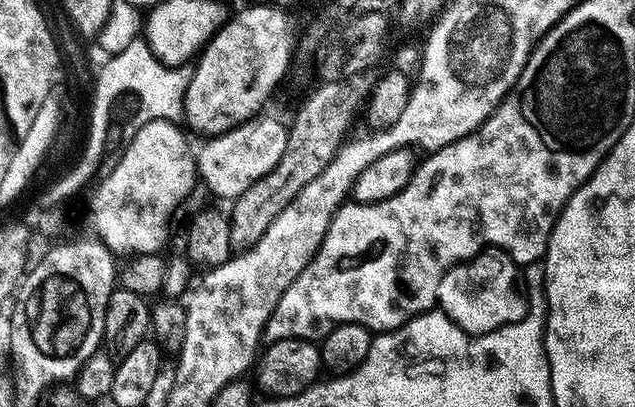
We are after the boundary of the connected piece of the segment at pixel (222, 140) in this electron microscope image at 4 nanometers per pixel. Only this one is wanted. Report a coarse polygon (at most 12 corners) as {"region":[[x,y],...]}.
{"region":[[257,116],[197,150],[210,190],[242,192],[281,160],[287,124]]}

